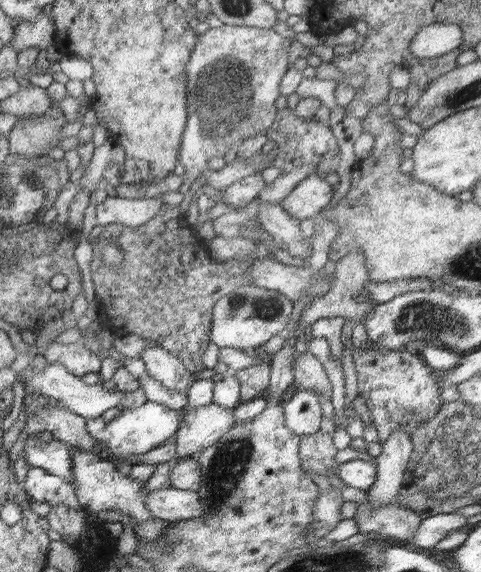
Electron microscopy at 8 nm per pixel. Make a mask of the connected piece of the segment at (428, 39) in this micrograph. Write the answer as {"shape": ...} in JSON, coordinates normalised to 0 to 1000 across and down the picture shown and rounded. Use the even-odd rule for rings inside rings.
{"shape":[[[900,40],[879,47],[857,70],[857,96],[877,105],[915,101],[963,73],[963,54],[944,42]]]}

